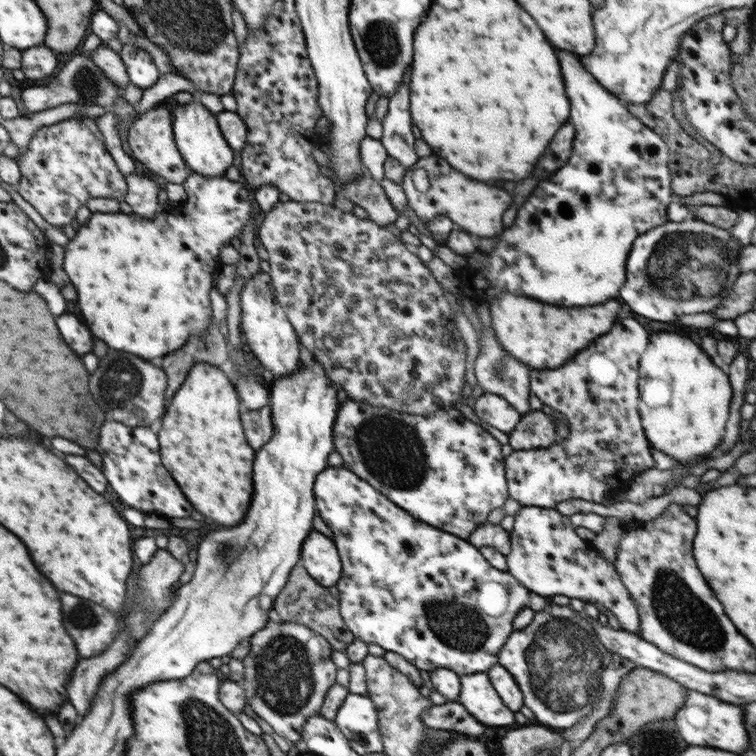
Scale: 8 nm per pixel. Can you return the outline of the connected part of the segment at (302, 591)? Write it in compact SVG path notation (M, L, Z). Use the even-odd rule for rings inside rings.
M301 561L294 566L290 572L288 583L276 598L273 615L282 622L307 626L322 638L326 638L334 651L345 651L348 645L355 640L354 634L344 624L338 599L330 595L328 587L321 586L307 574Z

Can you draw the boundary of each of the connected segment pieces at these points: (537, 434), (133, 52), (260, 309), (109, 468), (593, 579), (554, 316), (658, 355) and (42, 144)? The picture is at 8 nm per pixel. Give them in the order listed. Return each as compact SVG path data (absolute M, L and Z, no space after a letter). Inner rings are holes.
M530 410L526 415L521 415L515 429L508 435L513 450L521 452L548 448L560 441L552 415L540 410Z
M129 42L122 47L119 55L126 67L128 79L142 92L160 79L162 73L158 71L152 57L145 50Z
M258 272L241 291L241 332L243 342L261 368L272 372L274 379L288 376L303 366L298 348L299 338L281 304L276 300L268 273Z
M109 419L101 427L96 451L103 456L103 468L100 470L126 506L166 518L188 518L192 514L192 504L162 464L156 431L149 427L129 427Z
M522 507L514 516L511 551L505 555L508 573L528 591L542 597L567 596L584 603L597 602L608 608L620 623L621 629L638 634L640 617L628 590L624 588L614 564L600 557L594 546L578 536L569 516L553 508Z
M500 293L491 300L489 309L497 339L510 356L531 369L554 369L585 349L592 340L606 334L617 321L620 304L612 300L588 308L562 308Z
M654 334L641 354L639 365L639 413L641 425L651 448L660 450L678 463L710 456L724 438L724 426L730 416L733 397L729 375L716 366L700 345L681 334Z
M70 118L41 126L30 139L26 152L17 159L21 179L14 188L55 227L70 225L76 210L92 198L120 198L127 182L108 152L102 133L86 119Z

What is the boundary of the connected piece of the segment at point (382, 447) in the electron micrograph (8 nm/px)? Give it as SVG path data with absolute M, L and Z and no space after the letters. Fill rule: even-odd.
M347 399L340 404L335 422L333 441L335 451L342 455L343 466L367 480L410 516L434 528L466 541L472 531L487 523L488 514L502 507L509 497L500 442L483 427L464 417L456 406L422 416Z

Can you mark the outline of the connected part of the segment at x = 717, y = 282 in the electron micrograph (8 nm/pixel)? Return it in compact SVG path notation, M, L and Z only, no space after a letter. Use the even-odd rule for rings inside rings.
M690 217L682 222L667 221L633 242L620 298L636 314L658 322L676 322L684 314L713 312L741 275L739 256L743 247L730 231L712 224Z

